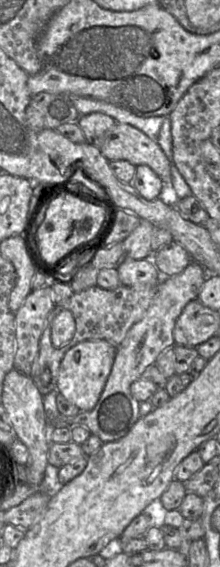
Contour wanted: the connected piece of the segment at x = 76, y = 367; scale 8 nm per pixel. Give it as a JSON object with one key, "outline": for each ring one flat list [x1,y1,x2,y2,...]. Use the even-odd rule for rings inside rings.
{"outline":[[86,340,70,348,59,367,57,393,62,394,80,411,90,411,97,404,112,370,117,348,106,340]]}

